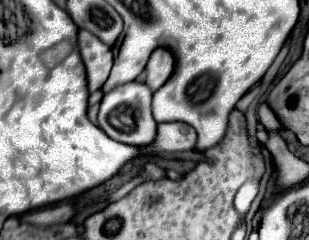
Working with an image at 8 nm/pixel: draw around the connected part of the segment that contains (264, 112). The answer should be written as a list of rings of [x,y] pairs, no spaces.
[[[262,102],[258,106],[258,120],[262,122],[262,126],[266,126],[266,130],[282,130],[282,124],[278,120],[278,116],[274,114],[274,110],[268,106],[268,102]]]

